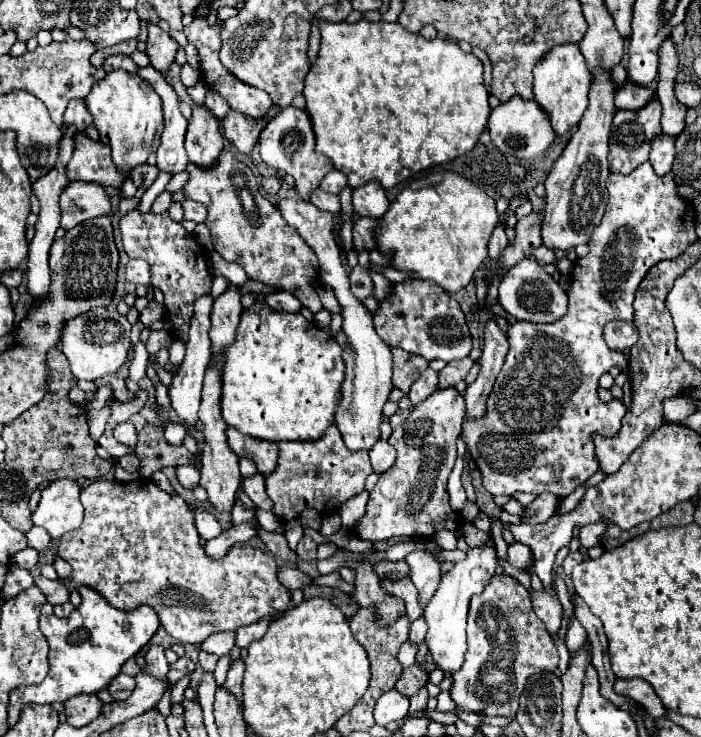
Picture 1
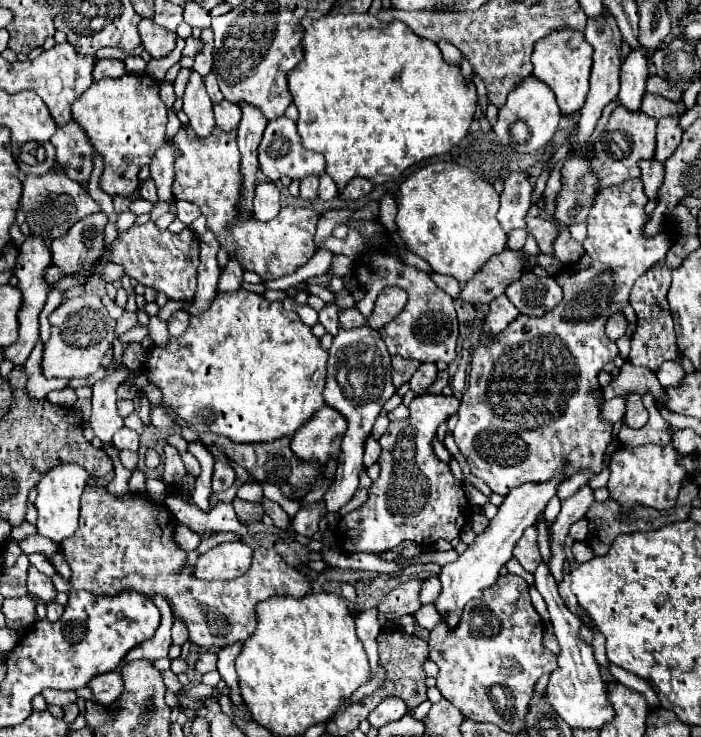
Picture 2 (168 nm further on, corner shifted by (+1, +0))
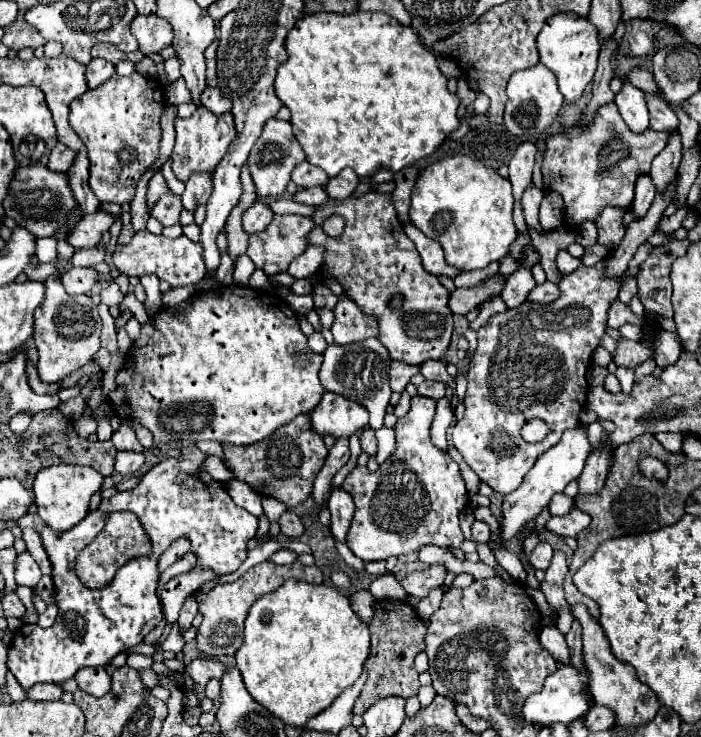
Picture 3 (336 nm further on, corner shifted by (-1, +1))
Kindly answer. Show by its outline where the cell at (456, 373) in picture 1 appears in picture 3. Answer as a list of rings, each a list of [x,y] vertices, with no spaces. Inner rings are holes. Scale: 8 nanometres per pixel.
[[[424,380],[418,386],[418,394],[426,396],[426,398],[432,398],[432,400],[444,398],[444,392],[446,392],[446,386],[442,382],[428,382],[428,380]]]

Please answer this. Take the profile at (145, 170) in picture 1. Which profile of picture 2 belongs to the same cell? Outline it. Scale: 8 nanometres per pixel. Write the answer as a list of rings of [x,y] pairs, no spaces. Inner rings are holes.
[[[146,179],[140,183],[140,197],[142,199],[148,199],[150,203],[158,203],[158,195],[156,195],[156,189],[154,189],[154,181]]]

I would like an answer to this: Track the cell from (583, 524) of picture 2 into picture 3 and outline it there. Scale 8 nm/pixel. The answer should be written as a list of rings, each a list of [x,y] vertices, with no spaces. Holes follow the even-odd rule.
[[[572,508],[566,516],[552,516],[546,522],[546,530],[556,536],[576,536],[590,524],[590,516],[580,512],[578,508]]]

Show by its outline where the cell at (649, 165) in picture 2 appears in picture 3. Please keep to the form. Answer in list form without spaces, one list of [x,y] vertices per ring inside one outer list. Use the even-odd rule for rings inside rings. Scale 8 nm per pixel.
[[[640,176],[640,180],[636,182],[636,194],[634,194],[634,202],[632,202],[632,214],[634,214],[634,220],[640,220],[646,216],[648,208],[652,206],[652,200],[654,200],[656,192],[654,192],[654,186],[652,186],[652,180],[650,176]]]

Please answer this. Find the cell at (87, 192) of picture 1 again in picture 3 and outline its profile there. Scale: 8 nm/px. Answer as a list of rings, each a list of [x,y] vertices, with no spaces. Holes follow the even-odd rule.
[[[18,166],[14,170],[14,178],[8,186],[8,194],[4,198],[4,212],[6,216],[12,216],[16,224],[22,224],[32,230],[38,238],[42,236],[52,236],[66,220],[68,212],[74,208],[74,198],[72,190],[68,188],[66,174],[62,172],[52,172],[46,166]]]

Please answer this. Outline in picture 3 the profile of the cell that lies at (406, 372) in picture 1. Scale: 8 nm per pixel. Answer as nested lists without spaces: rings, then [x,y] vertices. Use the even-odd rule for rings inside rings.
[[[392,360],[390,362],[390,388],[392,392],[404,392],[406,384],[410,382],[410,378],[414,374],[420,372],[420,366],[410,366],[410,364],[404,364],[404,362],[398,362],[398,360]]]

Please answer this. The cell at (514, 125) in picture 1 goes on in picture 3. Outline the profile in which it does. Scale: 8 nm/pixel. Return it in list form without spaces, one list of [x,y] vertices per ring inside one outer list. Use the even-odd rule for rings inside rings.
[[[540,62],[532,68],[514,72],[508,80],[506,94],[508,94],[508,102],[506,102],[504,124],[520,140],[536,140],[542,132],[546,132],[550,128],[550,124],[556,120],[558,110],[564,102],[564,96],[558,90],[554,72]]]

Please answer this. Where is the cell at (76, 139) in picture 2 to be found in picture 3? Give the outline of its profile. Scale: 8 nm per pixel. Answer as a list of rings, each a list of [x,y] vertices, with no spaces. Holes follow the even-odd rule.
[[[58,142],[58,144],[50,150],[50,156],[48,156],[48,168],[50,168],[52,172],[66,172],[66,170],[72,166],[74,156],[76,156],[76,152],[68,150],[64,144]]]

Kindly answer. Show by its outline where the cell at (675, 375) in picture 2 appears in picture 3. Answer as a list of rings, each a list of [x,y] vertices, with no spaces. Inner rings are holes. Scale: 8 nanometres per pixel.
[[[660,330],[656,336],[656,350],[654,350],[654,360],[660,368],[666,368],[668,364],[674,364],[676,358],[682,354],[682,342],[680,336],[672,330]]]

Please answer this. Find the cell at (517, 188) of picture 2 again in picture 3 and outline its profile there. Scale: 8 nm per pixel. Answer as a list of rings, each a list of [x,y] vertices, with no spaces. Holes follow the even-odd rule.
[[[522,142],[510,160],[510,182],[512,182],[516,200],[520,200],[524,188],[528,188],[532,184],[534,156],[536,156],[534,142]]]

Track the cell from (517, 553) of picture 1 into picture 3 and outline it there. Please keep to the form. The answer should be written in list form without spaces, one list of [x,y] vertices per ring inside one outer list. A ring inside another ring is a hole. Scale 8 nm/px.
[[[546,542],[538,544],[538,546],[534,548],[532,556],[530,556],[532,566],[534,566],[534,568],[542,568],[542,570],[546,570],[546,568],[548,568],[550,560],[552,560],[552,546],[550,546],[550,544],[546,544]]]

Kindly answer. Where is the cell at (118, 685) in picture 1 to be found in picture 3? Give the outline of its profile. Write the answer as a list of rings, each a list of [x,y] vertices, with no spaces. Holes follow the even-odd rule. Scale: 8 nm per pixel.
[[[80,668],[80,672],[76,672],[78,688],[84,690],[86,694],[92,694],[96,698],[104,696],[110,690],[110,676],[104,668]]]

